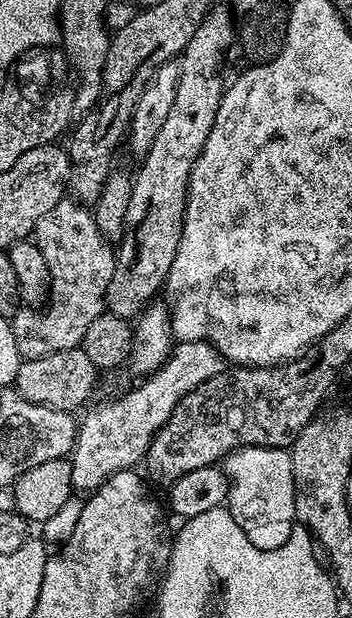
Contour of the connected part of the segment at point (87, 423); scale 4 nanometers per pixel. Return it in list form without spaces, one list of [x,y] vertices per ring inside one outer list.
[[[177,341],[169,350],[169,358],[156,371],[148,374],[134,389],[97,405],[79,421],[77,441],[73,445],[71,479],[74,490],[92,491],[111,474],[140,466],[153,441],[153,434],[171,419],[171,411],[187,395],[207,379],[222,373],[227,362],[220,351],[207,341]]]

